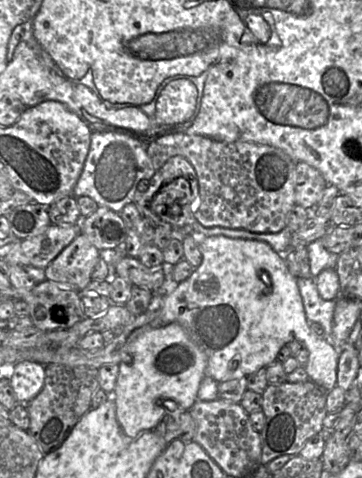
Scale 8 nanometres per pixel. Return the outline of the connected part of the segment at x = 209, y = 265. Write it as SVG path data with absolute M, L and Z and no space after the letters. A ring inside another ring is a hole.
M199 232L190 235L199 245L202 262L186 280L167 286L161 320L162 326L179 324L205 354L205 375L218 383L247 377L275 362L281 347L296 339L309 352L304 366L309 380L325 391L333 389L340 349L311 330L297 278L289 272L283 255L264 241L205 236ZM261 271L267 272L271 280L268 293L264 293Z

